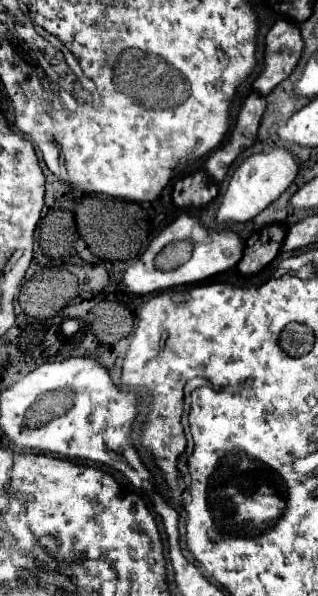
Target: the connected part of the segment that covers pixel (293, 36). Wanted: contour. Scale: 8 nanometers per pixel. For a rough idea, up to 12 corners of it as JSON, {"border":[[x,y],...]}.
{"border":[[278,20],[266,34],[264,70],[252,90],[268,96],[300,60],[298,26]]}

